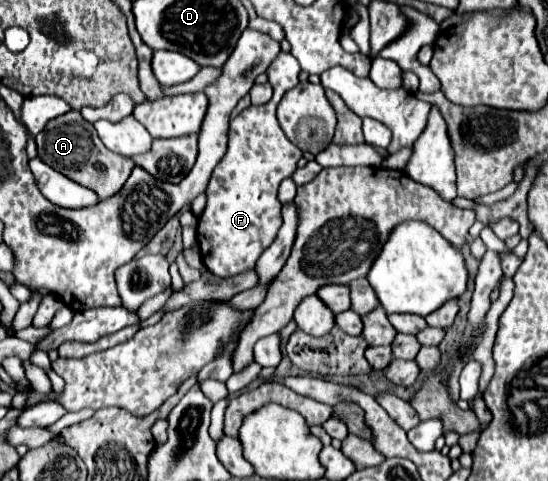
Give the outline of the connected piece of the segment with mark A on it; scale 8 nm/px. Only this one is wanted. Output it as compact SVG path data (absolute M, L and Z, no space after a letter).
M71 110L63 116L51 120L45 128L47 130L43 130L41 134L35 136L35 142L37 142L37 154L47 166L65 174L73 182L95 190L101 200L115 196L125 186L125 182L131 176L131 170L135 166L133 160L107 150L105 144L101 144L95 126L91 122L87 122L81 116L81 112Z

